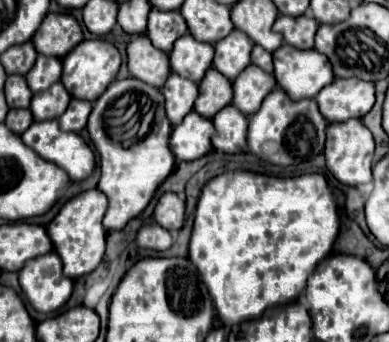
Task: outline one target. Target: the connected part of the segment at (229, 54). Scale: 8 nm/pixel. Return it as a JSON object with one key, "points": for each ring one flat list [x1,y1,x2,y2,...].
{"points":[[232,30,226,38,214,44,214,68,228,80,234,80,250,64,252,46,254,42,242,30]]}

